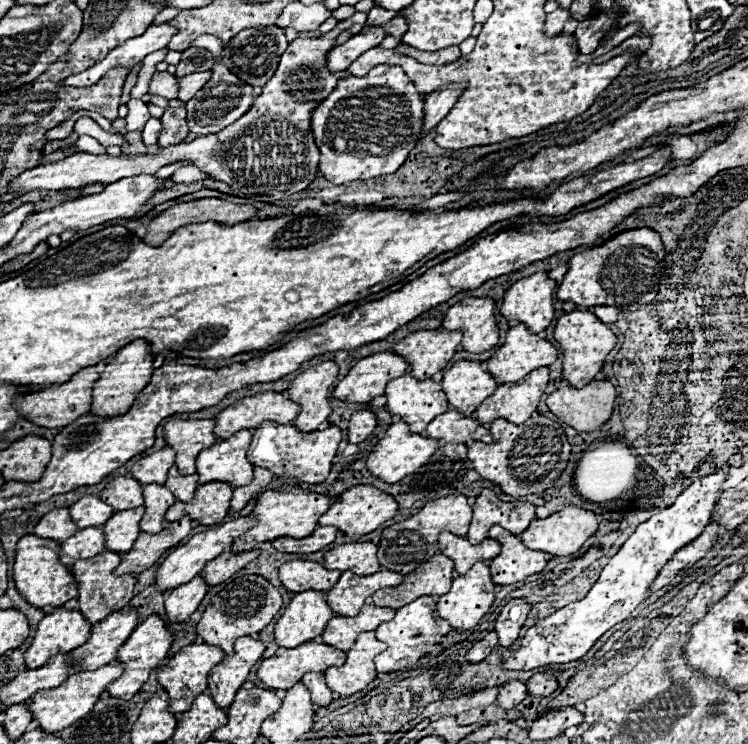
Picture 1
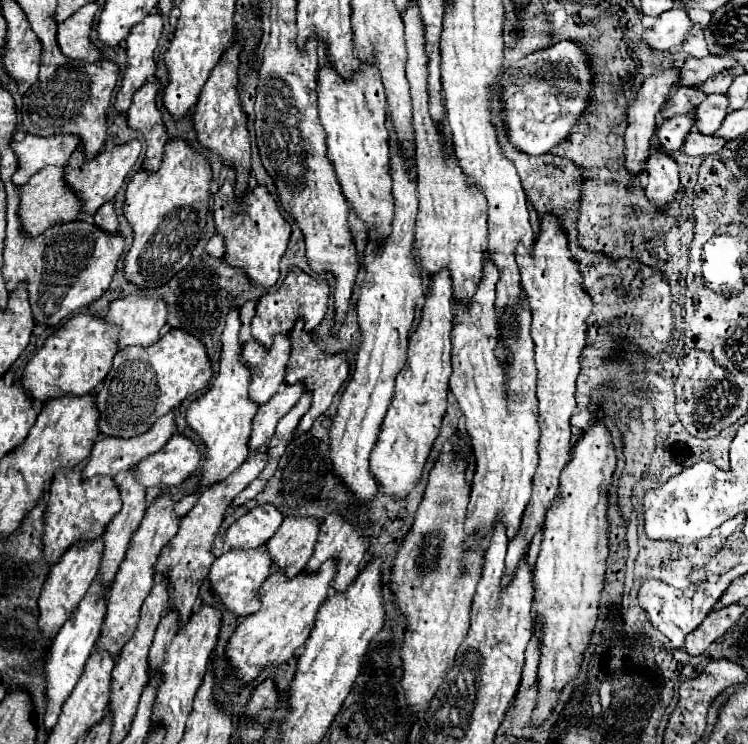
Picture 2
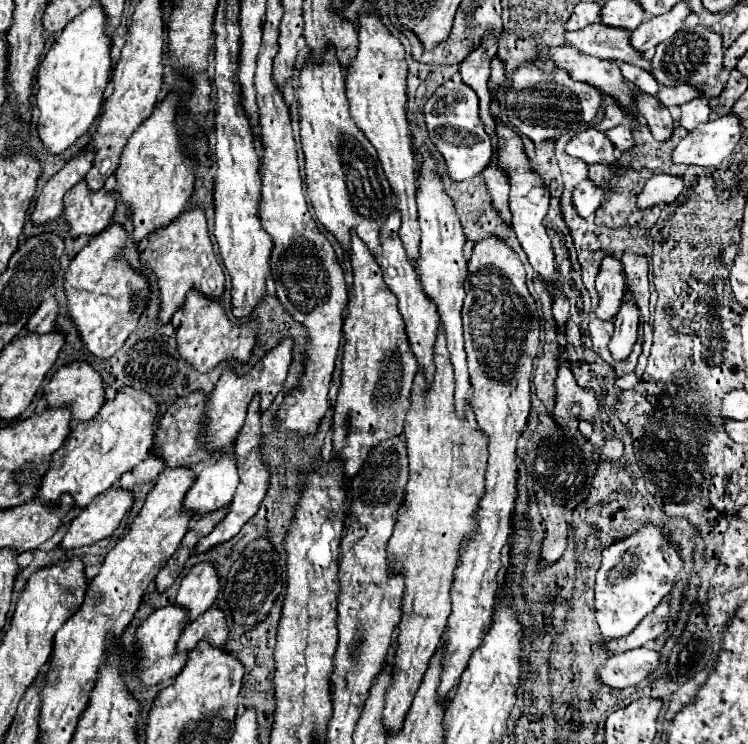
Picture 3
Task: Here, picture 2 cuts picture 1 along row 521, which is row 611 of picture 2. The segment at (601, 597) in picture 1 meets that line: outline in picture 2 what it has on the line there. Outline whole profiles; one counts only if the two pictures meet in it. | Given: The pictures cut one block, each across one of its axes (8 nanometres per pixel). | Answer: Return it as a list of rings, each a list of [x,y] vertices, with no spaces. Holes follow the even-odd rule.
[[[728,572],[726,576],[720,578],[720,582],[710,584],[710,582],[700,582],[700,584],[690,584],[686,588],[674,588],[670,584],[664,584],[660,580],[644,580],[642,588],[640,588],[640,596],[638,596],[638,604],[648,612],[650,622],[664,634],[670,638],[674,648],[682,648],[682,644],[686,642],[686,636],[690,632],[694,632],[694,628],[698,628],[698,624],[702,624],[702,620],[708,616],[708,612],[714,608],[714,604],[718,602],[718,598],[722,596],[722,592],[728,588],[728,584],[732,582],[732,574]]]

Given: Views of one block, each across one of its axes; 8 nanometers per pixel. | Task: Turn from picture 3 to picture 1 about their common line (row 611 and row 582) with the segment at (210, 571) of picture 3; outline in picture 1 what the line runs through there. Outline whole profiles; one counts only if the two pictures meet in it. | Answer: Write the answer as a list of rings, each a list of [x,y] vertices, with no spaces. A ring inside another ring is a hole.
[[[196,576],[194,580],[174,588],[168,596],[166,596],[166,614],[170,622],[182,622],[184,618],[188,618],[202,602],[202,598],[208,592],[208,584],[204,582],[202,576]]]

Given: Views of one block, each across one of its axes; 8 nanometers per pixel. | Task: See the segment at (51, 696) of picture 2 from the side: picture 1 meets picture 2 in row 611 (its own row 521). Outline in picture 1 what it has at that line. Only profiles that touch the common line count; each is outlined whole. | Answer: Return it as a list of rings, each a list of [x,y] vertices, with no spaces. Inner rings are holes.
[[[84,496],[70,506],[70,516],[78,524],[78,528],[102,526],[112,514],[114,514],[114,508],[110,508],[106,502],[102,502],[96,496]]]

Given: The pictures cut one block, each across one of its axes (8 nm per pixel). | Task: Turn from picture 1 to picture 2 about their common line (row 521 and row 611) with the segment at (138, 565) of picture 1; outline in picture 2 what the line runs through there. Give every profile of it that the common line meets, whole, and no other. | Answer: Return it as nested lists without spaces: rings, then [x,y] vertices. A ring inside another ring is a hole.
[[[264,450],[250,452],[246,462],[238,470],[234,470],[230,474],[230,478],[220,480],[220,482],[212,484],[210,488],[206,488],[202,492],[202,496],[198,498],[196,506],[182,518],[178,534],[162,550],[162,554],[160,554],[158,562],[156,562],[156,572],[170,576],[170,582],[174,586],[170,606],[174,606],[180,612],[180,622],[186,622],[186,618],[190,618],[192,608],[194,608],[196,598],[198,598],[198,592],[200,592],[200,586],[208,578],[210,566],[216,560],[214,554],[212,554],[212,546],[214,546],[214,540],[216,540],[216,536],[220,532],[220,526],[224,522],[224,514],[226,514],[228,506],[232,504],[234,496],[240,494],[262,472],[264,466],[266,466],[266,452]]]

